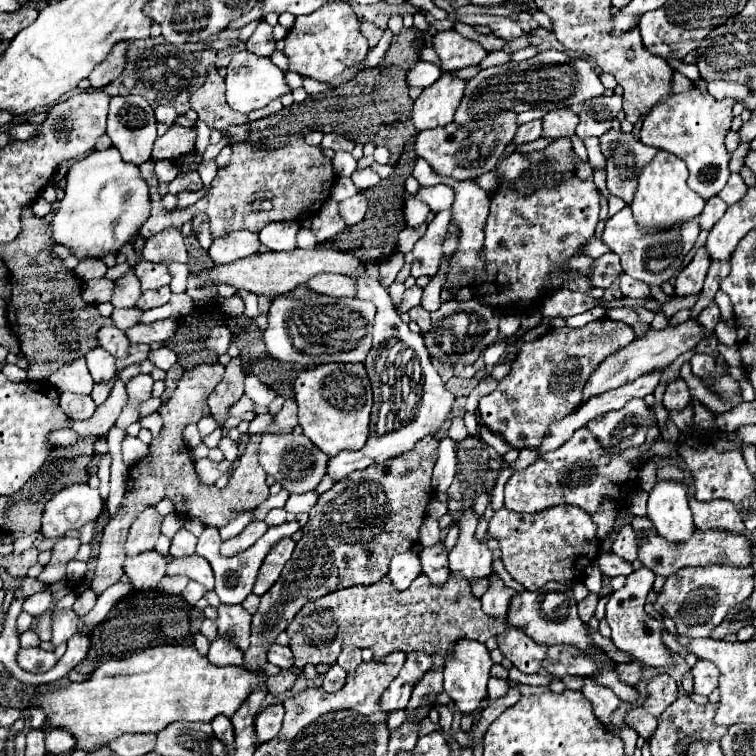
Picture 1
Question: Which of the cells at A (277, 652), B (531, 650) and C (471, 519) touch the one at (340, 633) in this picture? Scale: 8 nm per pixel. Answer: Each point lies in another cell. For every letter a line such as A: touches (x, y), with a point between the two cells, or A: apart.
A: touches (292, 655)
B: touches (502, 632)
C: touches (462, 578)

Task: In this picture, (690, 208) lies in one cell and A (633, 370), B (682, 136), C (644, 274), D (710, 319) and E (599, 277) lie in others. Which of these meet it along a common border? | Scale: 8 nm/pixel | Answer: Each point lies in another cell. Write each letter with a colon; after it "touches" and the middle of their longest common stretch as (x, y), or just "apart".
A: apart
B: touches (687, 172)
C: touches (656, 228)
D: apart
E: apart

